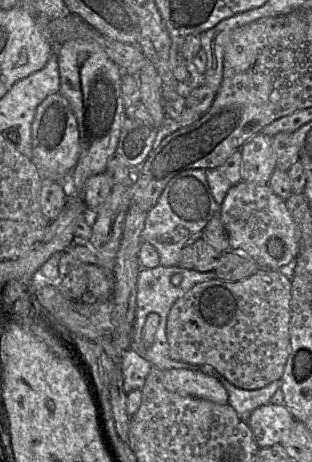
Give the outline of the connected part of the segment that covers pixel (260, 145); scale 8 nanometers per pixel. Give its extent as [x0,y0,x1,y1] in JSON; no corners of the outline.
[242,132,276,184]

